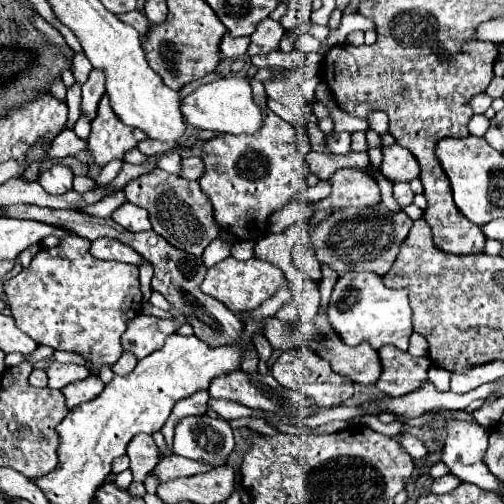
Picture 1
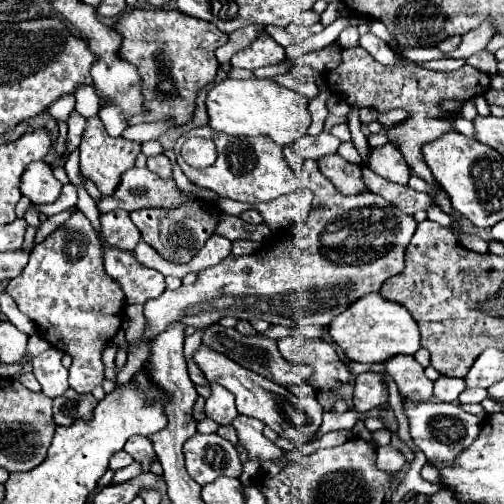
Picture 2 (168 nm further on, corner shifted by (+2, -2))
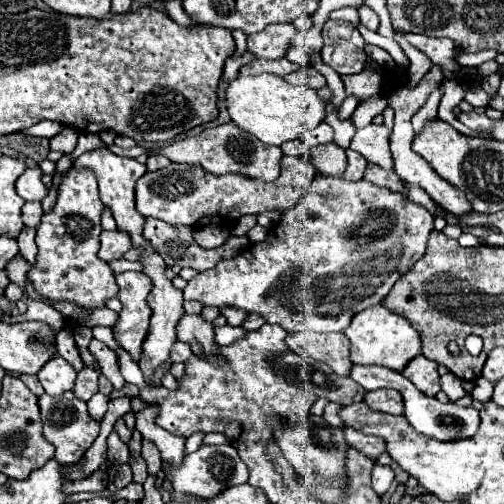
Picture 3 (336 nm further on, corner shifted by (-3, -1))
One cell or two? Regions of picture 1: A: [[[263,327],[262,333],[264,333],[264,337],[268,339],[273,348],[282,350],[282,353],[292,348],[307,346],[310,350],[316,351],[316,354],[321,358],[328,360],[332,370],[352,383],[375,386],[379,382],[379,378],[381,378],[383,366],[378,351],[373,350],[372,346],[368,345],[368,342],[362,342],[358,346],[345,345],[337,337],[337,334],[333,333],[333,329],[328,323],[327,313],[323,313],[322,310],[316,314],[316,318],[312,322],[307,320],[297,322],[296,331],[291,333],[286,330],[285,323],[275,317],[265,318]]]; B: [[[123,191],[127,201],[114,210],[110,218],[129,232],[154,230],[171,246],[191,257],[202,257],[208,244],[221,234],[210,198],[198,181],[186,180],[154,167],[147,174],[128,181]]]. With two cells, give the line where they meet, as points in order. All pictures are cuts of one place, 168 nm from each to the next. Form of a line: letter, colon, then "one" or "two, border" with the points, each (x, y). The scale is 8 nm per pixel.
A: one
B: two, border (127, 201), (139, 206), (147, 214), (151, 229)

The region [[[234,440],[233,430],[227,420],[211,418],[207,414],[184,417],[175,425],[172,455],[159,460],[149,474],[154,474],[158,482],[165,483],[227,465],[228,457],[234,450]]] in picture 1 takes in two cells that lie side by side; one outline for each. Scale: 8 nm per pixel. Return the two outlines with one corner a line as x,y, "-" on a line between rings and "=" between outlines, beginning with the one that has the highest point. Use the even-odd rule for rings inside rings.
207,414
184,417
175,425
172,452
189,460
201,461
213,467
221,467
227,465
228,457
234,450
234,440
233,430
227,420
220,417
211,418
=
172,453
171,456
159,460
149,474
154,474
158,478
158,482
165,483
176,478
187,478
195,474
208,472
210,469
213,469
213,466

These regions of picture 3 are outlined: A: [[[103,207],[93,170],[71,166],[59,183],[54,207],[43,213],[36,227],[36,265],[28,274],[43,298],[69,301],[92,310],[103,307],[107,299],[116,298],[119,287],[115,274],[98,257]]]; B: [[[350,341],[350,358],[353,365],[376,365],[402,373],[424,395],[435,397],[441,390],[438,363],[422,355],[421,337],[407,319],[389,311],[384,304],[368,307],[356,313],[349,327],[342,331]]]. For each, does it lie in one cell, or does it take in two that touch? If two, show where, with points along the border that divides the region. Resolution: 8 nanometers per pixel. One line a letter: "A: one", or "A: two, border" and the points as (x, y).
A: one
B: two, border (421, 355), (415, 356), (404, 367), (402, 372)

